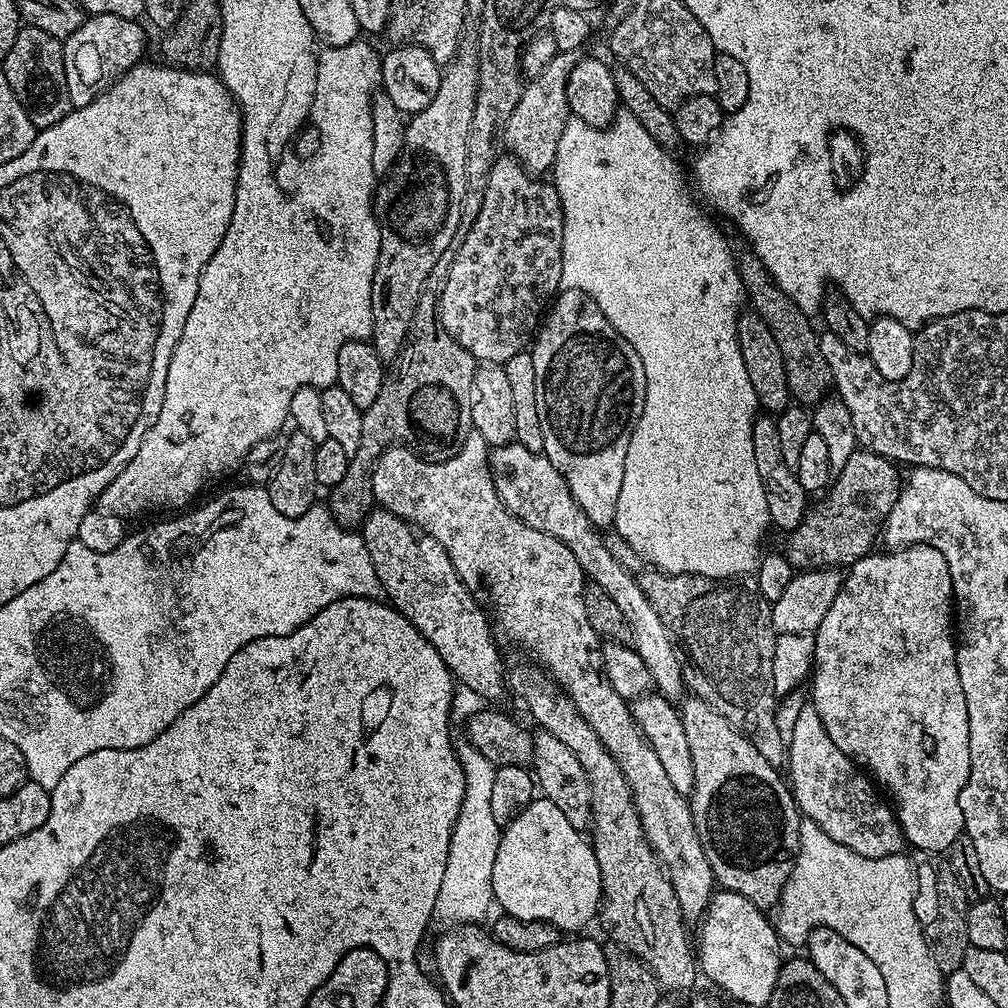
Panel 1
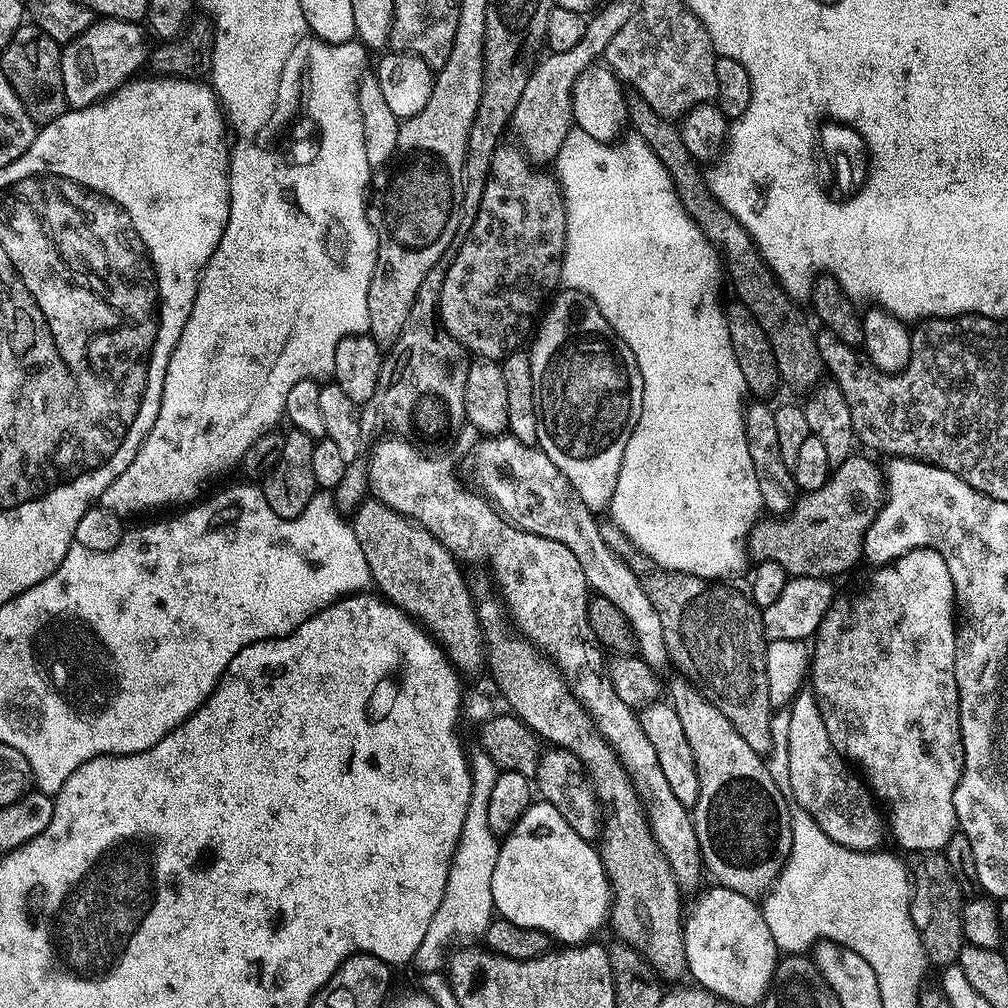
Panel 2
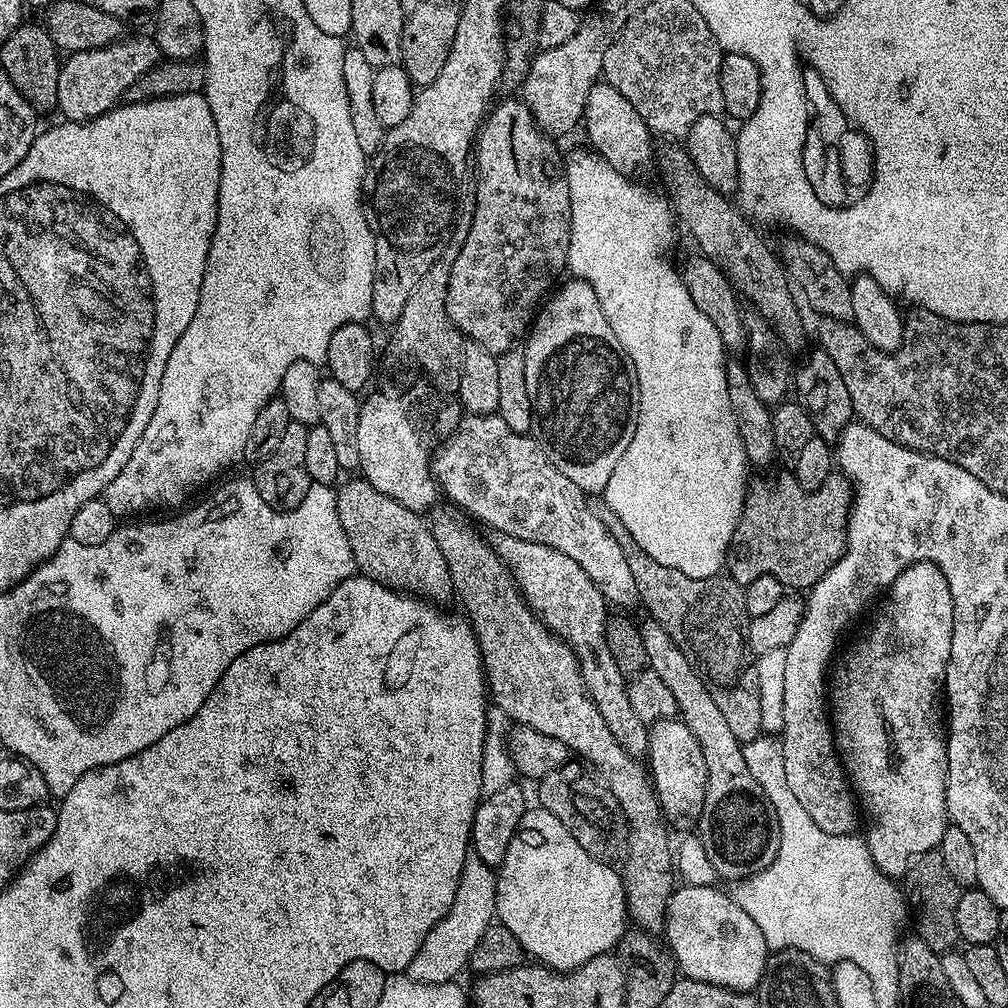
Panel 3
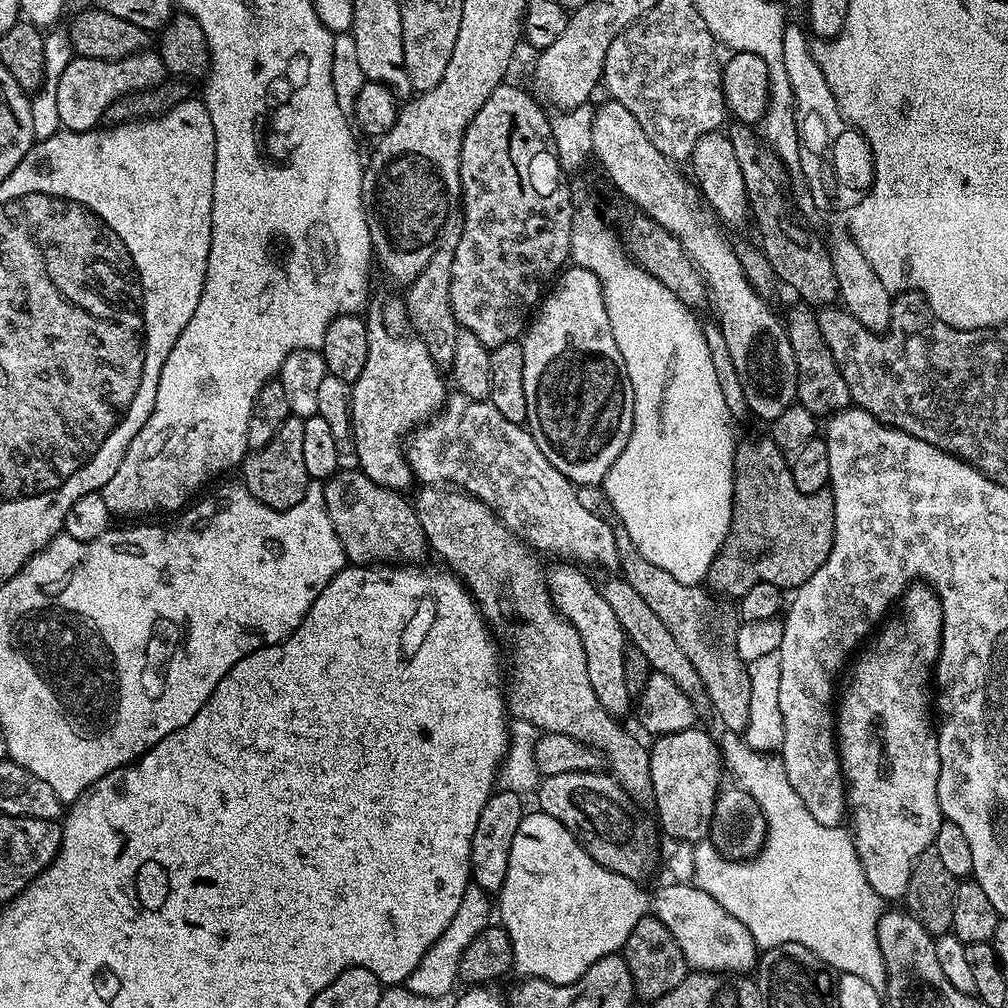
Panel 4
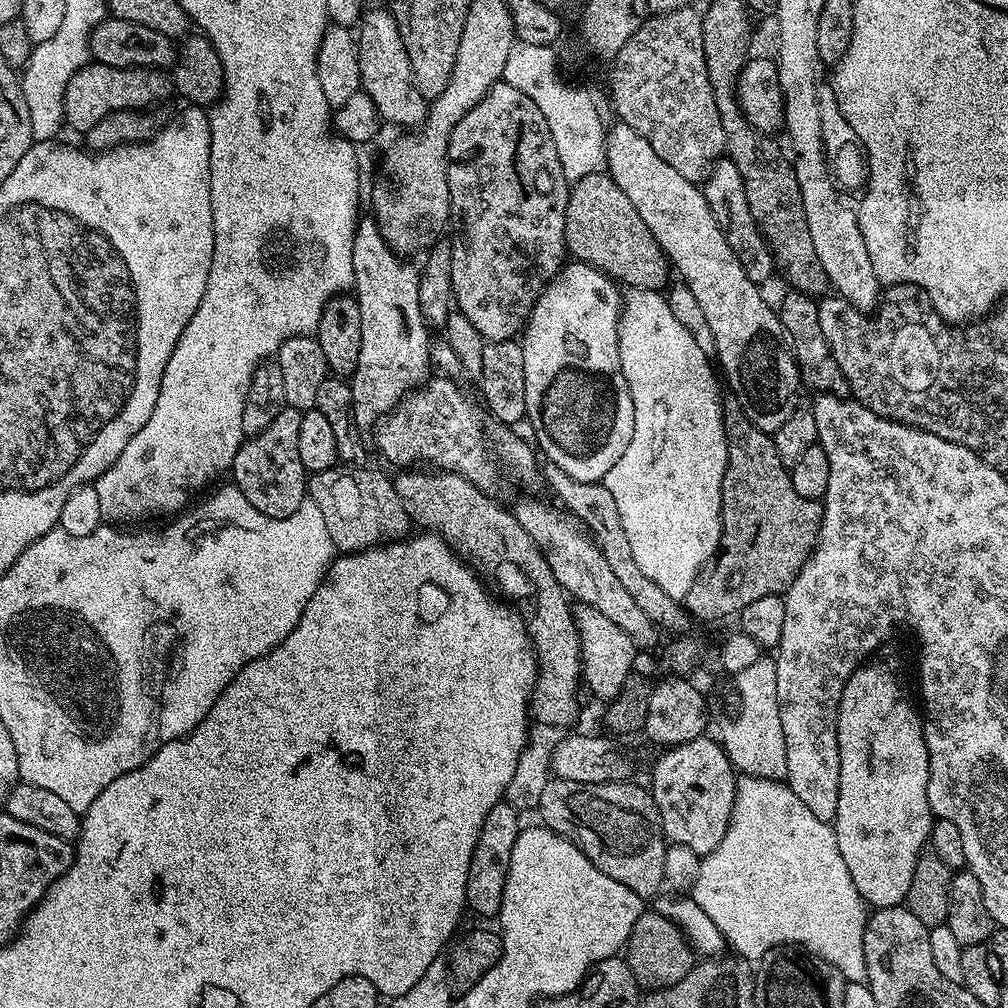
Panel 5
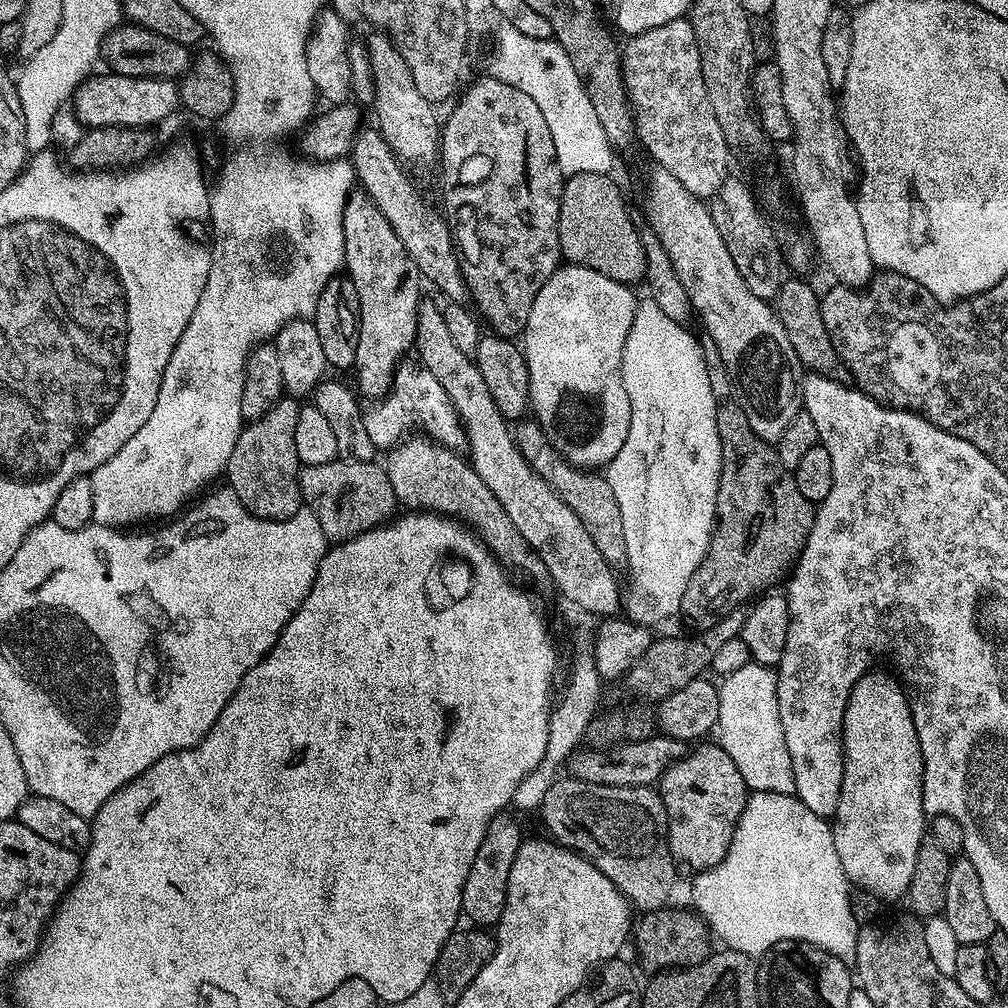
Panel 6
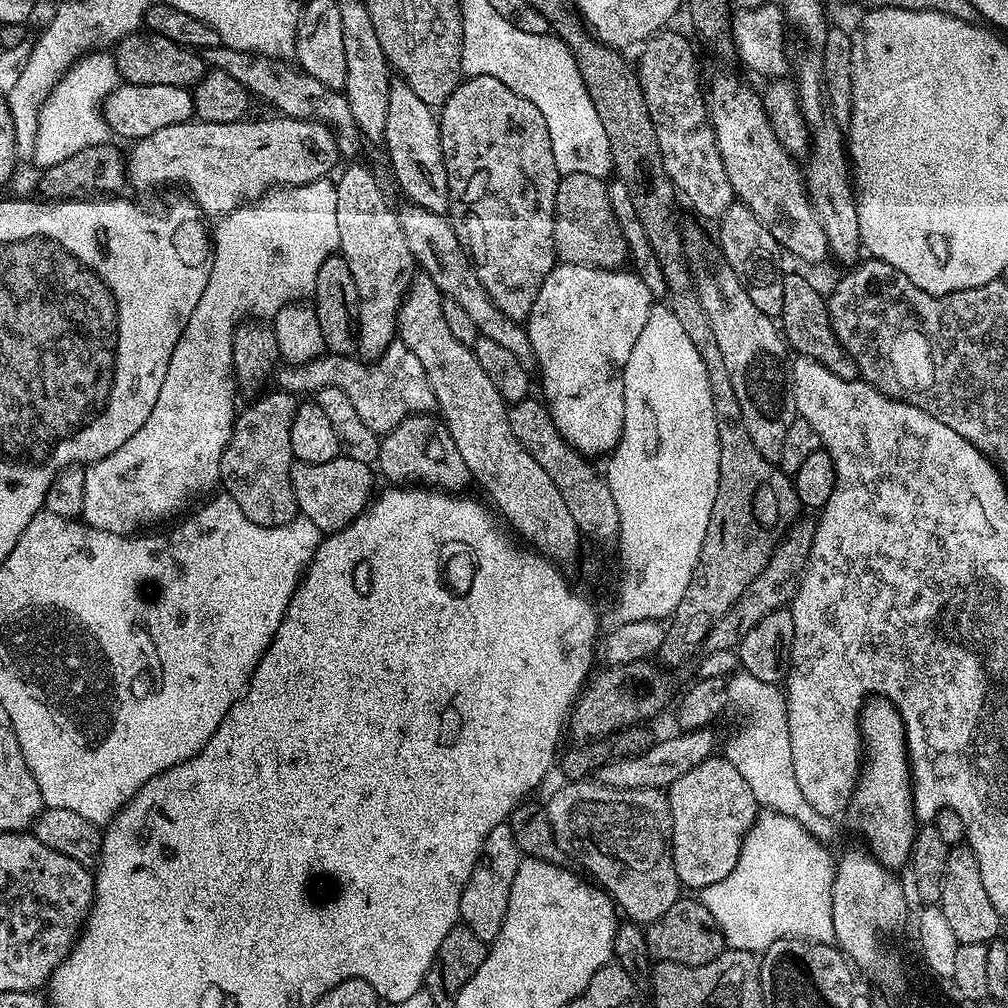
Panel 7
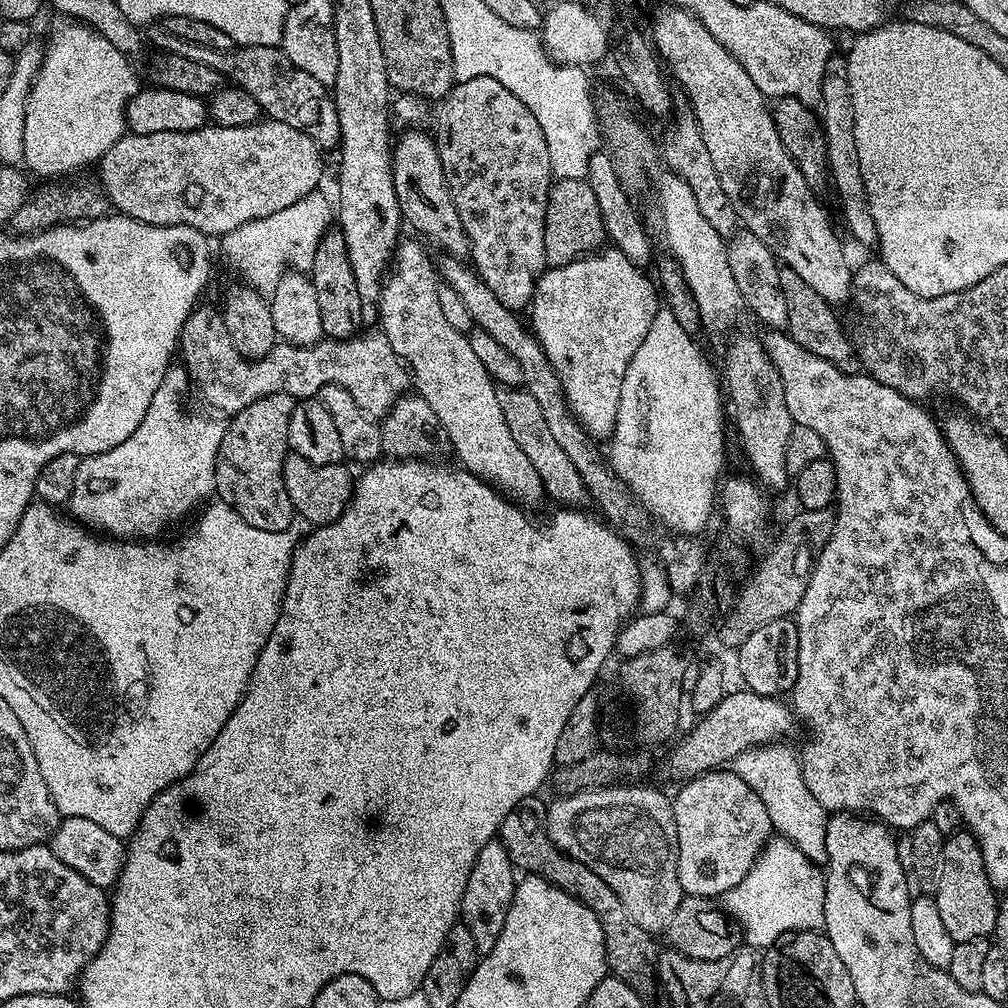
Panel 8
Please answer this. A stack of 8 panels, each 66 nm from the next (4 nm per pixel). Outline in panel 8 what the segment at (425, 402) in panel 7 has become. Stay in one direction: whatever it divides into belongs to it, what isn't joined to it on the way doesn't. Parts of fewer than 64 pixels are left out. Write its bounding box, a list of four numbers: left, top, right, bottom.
[178,306,410,418]

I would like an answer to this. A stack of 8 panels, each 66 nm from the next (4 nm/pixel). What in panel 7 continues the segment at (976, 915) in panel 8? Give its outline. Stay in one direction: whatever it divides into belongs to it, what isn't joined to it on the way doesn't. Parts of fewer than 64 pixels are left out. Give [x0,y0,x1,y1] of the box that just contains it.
[939,842,1001,944]

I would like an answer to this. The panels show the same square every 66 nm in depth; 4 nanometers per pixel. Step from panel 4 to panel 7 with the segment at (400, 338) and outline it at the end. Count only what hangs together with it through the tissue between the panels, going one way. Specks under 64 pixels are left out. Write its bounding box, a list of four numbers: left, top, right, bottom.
[335,162,414,362]

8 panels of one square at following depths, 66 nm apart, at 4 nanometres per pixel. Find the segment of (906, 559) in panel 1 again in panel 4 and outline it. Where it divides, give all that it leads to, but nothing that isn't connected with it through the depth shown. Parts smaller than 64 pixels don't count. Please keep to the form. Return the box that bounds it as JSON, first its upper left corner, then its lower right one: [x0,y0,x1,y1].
[834,582,942,902]

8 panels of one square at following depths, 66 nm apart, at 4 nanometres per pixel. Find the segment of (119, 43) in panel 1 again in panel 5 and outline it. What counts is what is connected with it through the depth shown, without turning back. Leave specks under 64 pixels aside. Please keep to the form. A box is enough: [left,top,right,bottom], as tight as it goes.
[64,62,173,134]

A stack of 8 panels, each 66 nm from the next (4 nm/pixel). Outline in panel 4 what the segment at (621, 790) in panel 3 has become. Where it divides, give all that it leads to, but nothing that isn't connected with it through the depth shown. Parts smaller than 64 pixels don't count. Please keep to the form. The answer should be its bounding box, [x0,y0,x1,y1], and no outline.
[414,486,654,810]

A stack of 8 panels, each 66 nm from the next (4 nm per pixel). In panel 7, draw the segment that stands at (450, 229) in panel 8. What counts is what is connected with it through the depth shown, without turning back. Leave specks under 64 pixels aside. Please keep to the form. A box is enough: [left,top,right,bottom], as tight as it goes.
[382,79,448,212]

